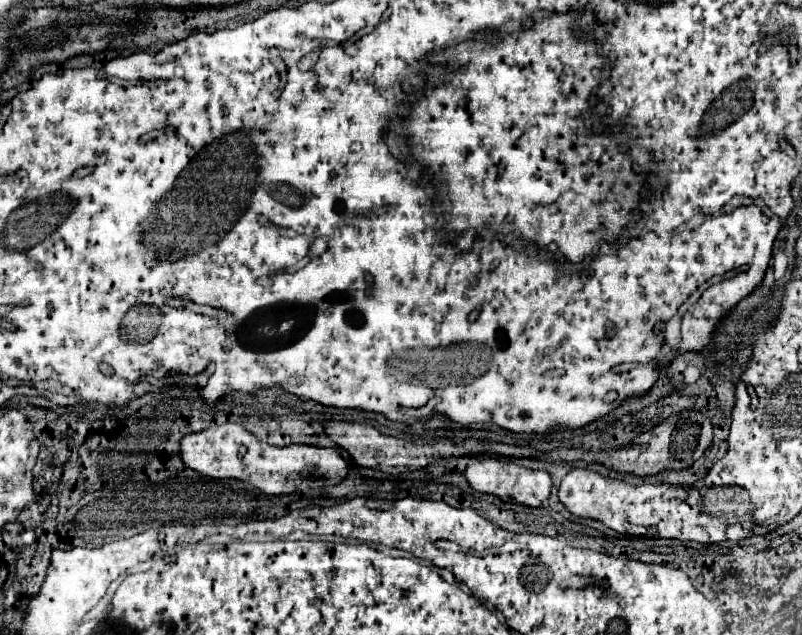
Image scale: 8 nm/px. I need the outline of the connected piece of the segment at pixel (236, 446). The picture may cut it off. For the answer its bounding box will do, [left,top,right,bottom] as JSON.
[179,422,347,494]

